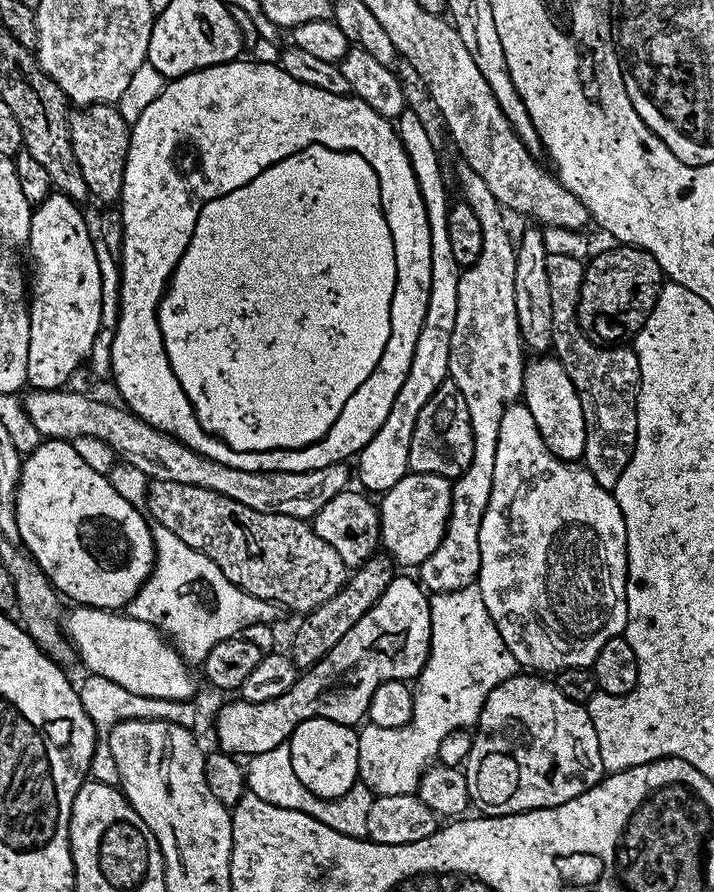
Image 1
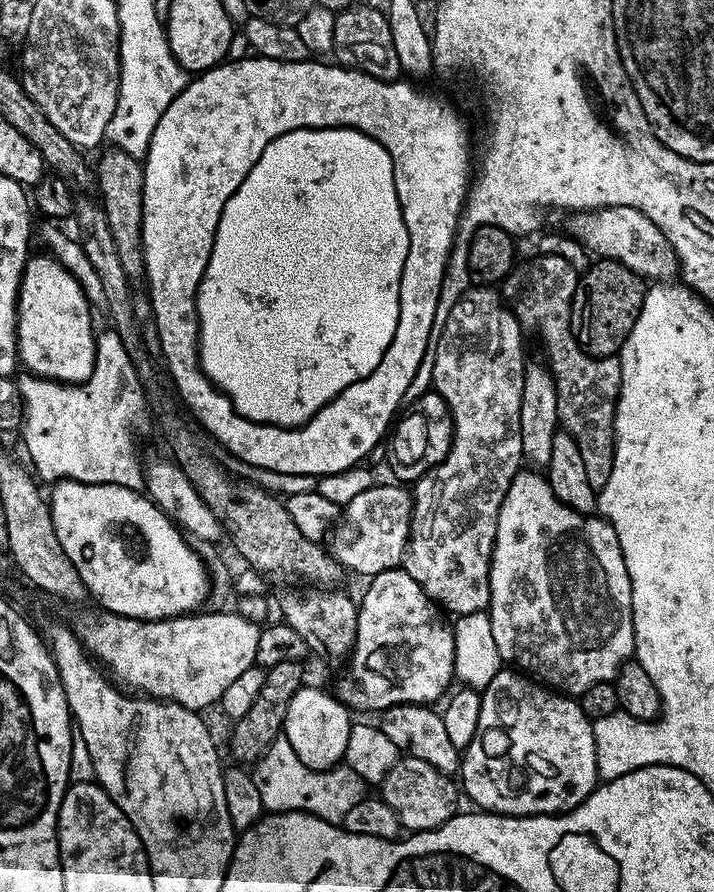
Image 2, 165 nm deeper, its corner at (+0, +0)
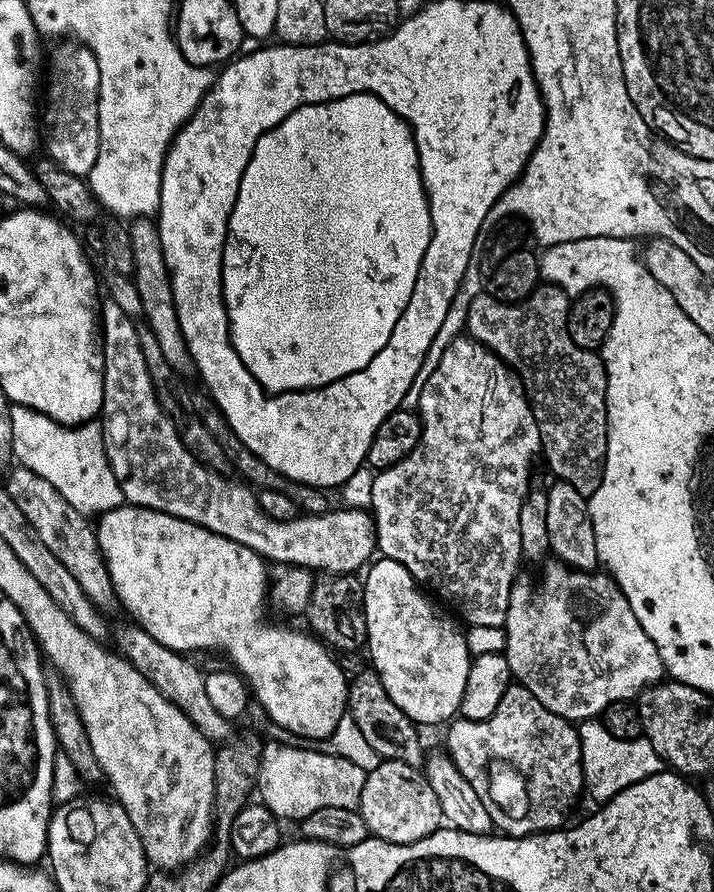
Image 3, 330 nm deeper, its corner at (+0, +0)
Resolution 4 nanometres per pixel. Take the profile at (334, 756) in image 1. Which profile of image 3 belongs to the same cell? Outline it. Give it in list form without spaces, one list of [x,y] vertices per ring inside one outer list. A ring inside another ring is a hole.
[[[127,502],[109,512],[101,512],[95,521],[94,527],[100,553],[104,556],[104,561],[108,563],[108,573],[114,582],[117,601],[122,605],[122,608],[125,608],[132,615],[129,617],[139,624],[141,628],[144,628],[146,634],[150,634],[150,638],[162,642],[162,646],[170,646],[181,654],[193,654],[192,652],[198,651],[199,648],[213,648],[216,652],[225,652],[232,659],[231,667],[244,677],[249,689],[254,693],[255,703],[257,700],[264,707],[265,714],[278,727],[285,728],[286,731],[293,732],[296,736],[305,736],[308,739],[305,741],[308,742],[316,742],[312,740],[323,742],[331,736],[334,726],[338,726],[338,722],[346,714],[349,677],[347,675],[344,677],[344,672],[340,669],[339,662],[332,657],[335,655],[329,651],[323,640],[309,634],[307,631],[304,631],[304,633],[299,632],[296,628],[283,628],[280,624],[267,624],[263,620],[264,604],[266,608],[266,597],[270,592],[270,575],[268,576],[269,565],[260,555],[238,542],[230,542],[230,538],[222,538],[218,534],[214,534],[189,520],[183,520],[153,508],[138,508],[136,505]]]

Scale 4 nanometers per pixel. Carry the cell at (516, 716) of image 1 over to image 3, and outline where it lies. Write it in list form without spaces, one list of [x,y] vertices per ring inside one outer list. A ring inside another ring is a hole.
[[[512,682],[502,694],[501,704],[492,717],[484,721],[456,718],[447,728],[448,757],[454,766],[458,766],[462,778],[474,786],[478,798],[482,798],[482,806],[486,806],[493,825],[501,833],[509,836],[534,836],[538,832],[565,827],[567,820],[564,819],[571,814],[580,792],[582,796],[585,791],[580,733],[573,721],[546,710],[546,706],[542,706],[542,702],[538,702],[530,690]]]

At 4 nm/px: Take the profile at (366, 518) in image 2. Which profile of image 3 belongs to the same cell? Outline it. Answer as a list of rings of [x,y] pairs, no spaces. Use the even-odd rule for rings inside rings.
[[[109,299],[103,301],[98,316],[102,321],[104,353],[104,445],[108,461],[114,470],[114,478],[118,478],[118,486],[122,486],[122,494],[127,503],[138,508],[153,508],[194,522],[222,538],[230,538],[230,542],[238,542],[254,550],[265,562],[271,562],[273,565],[276,563],[280,564],[279,566],[311,568],[320,574],[356,574],[361,571],[360,567],[363,569],[373,559],[377,551],[376,522],[371,511],[336,508],[333,512],[320,512],[317,516],[298,514],[293,520],[278,522],[260,509],[260,501],[255,491],[252,493],[246,485],[239,484],[236,480],[227,480],[229,477],[225,473],[215,472],[213,468],[207,468],[201,460],[194,458],[194,454],[186,450],[172,419],[160,408],[150,370],[146,370],[146,358],[142,354],[137,321]]]

